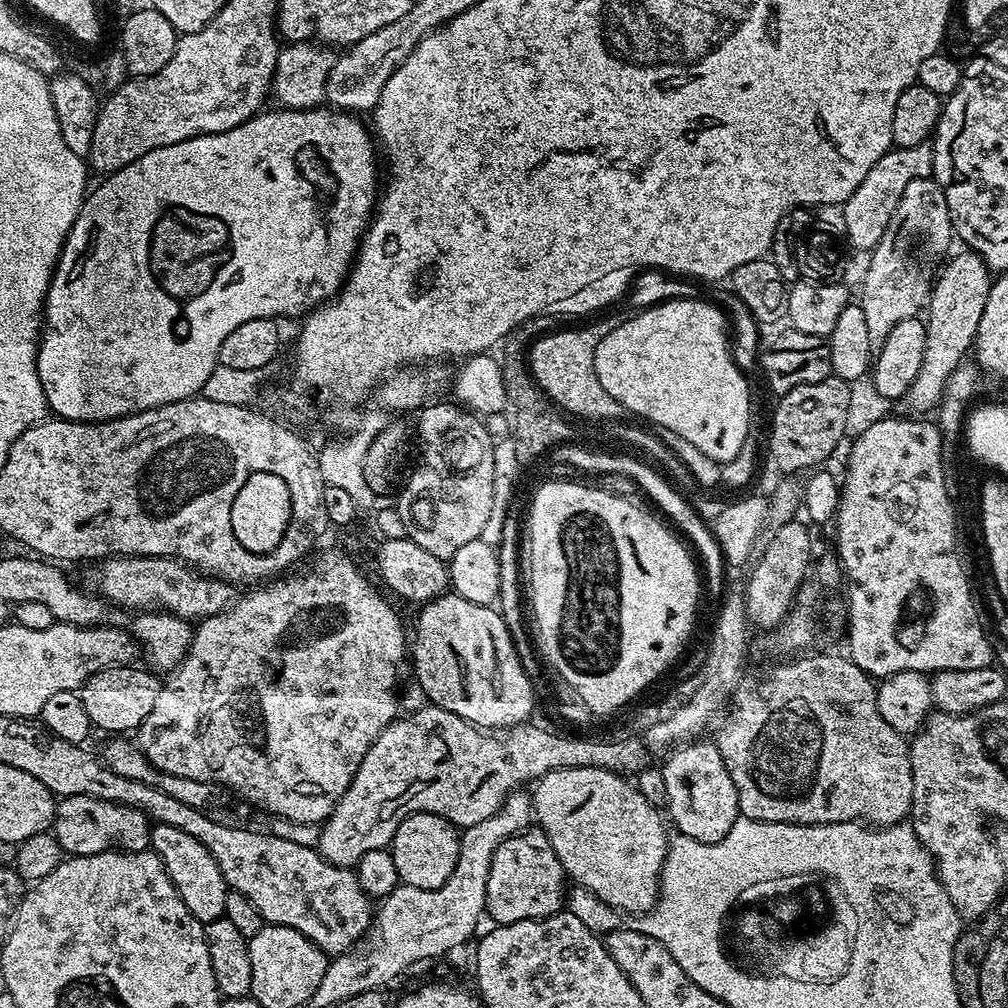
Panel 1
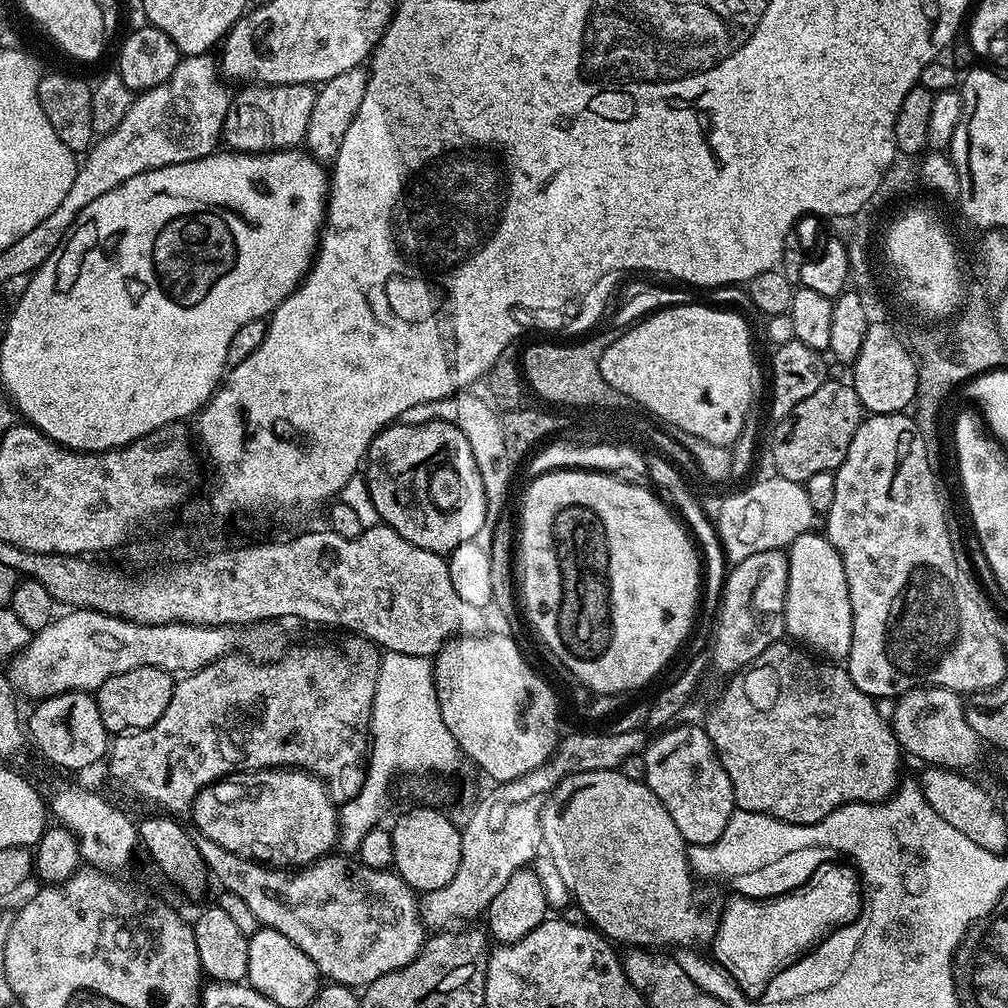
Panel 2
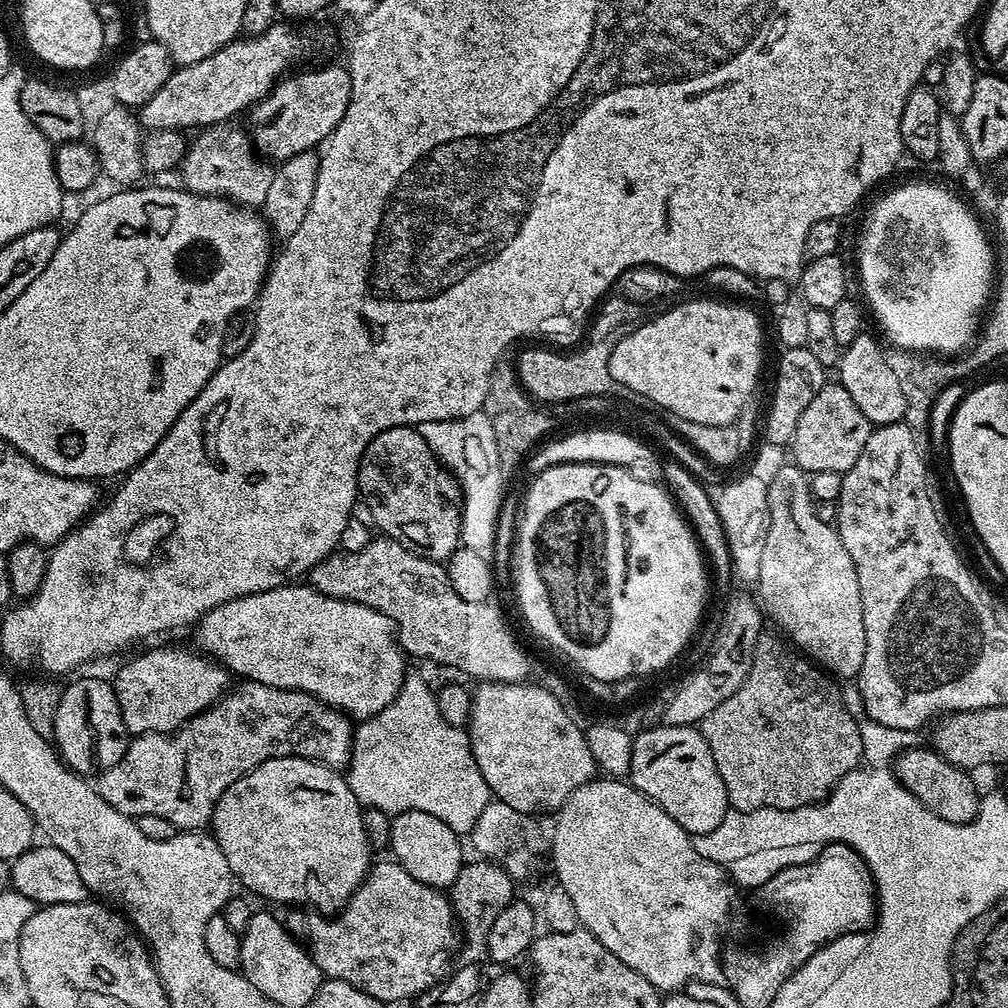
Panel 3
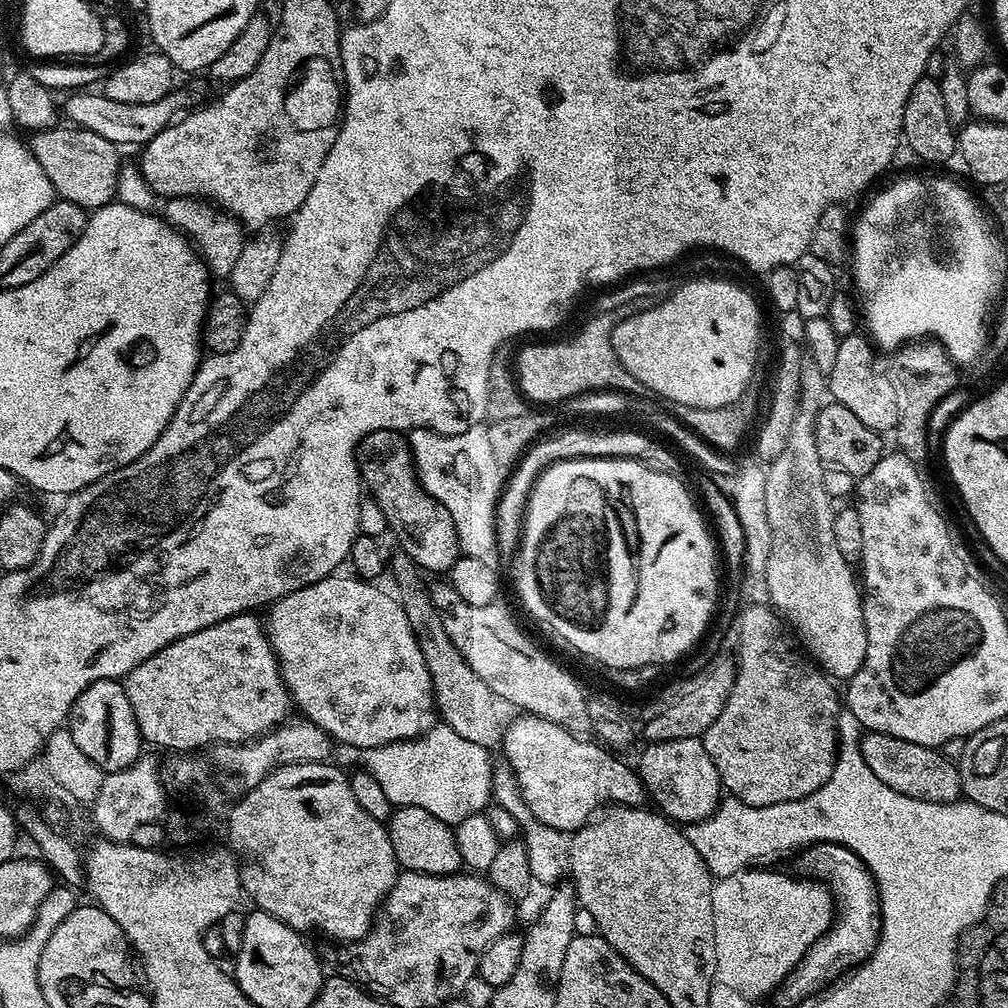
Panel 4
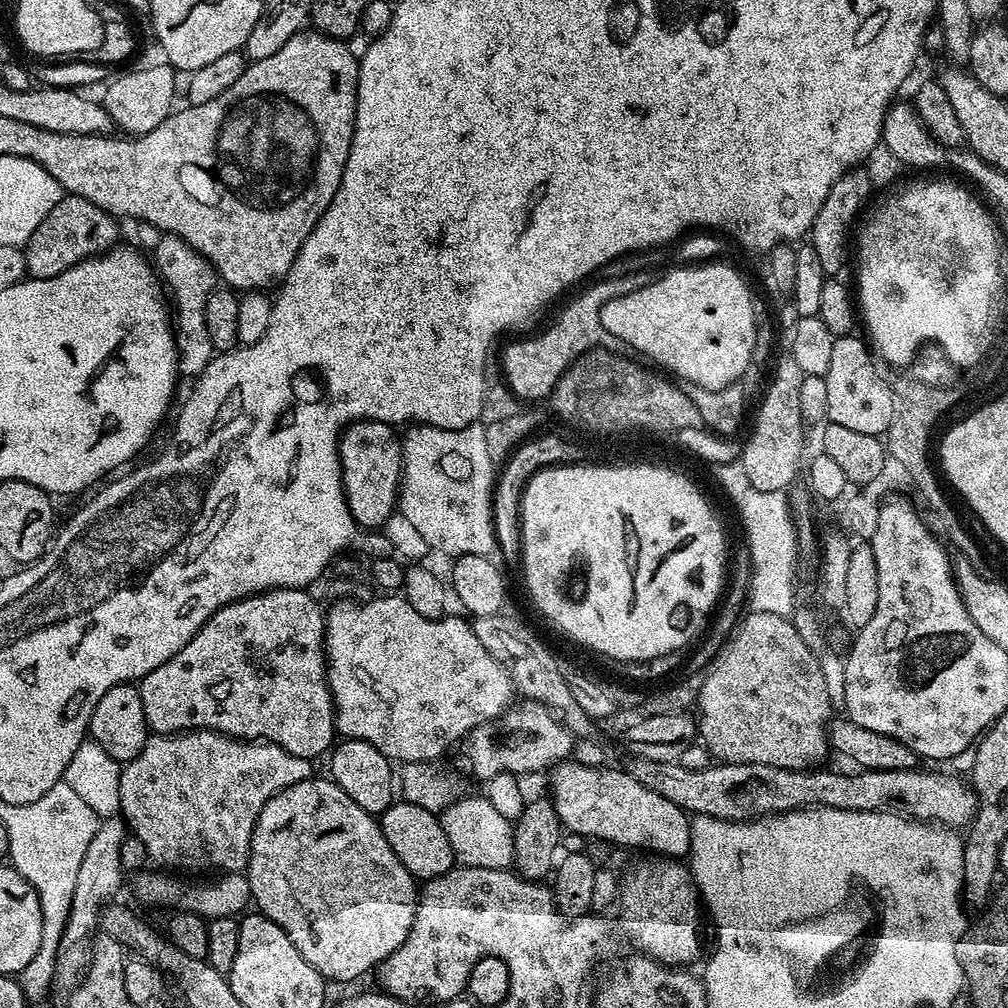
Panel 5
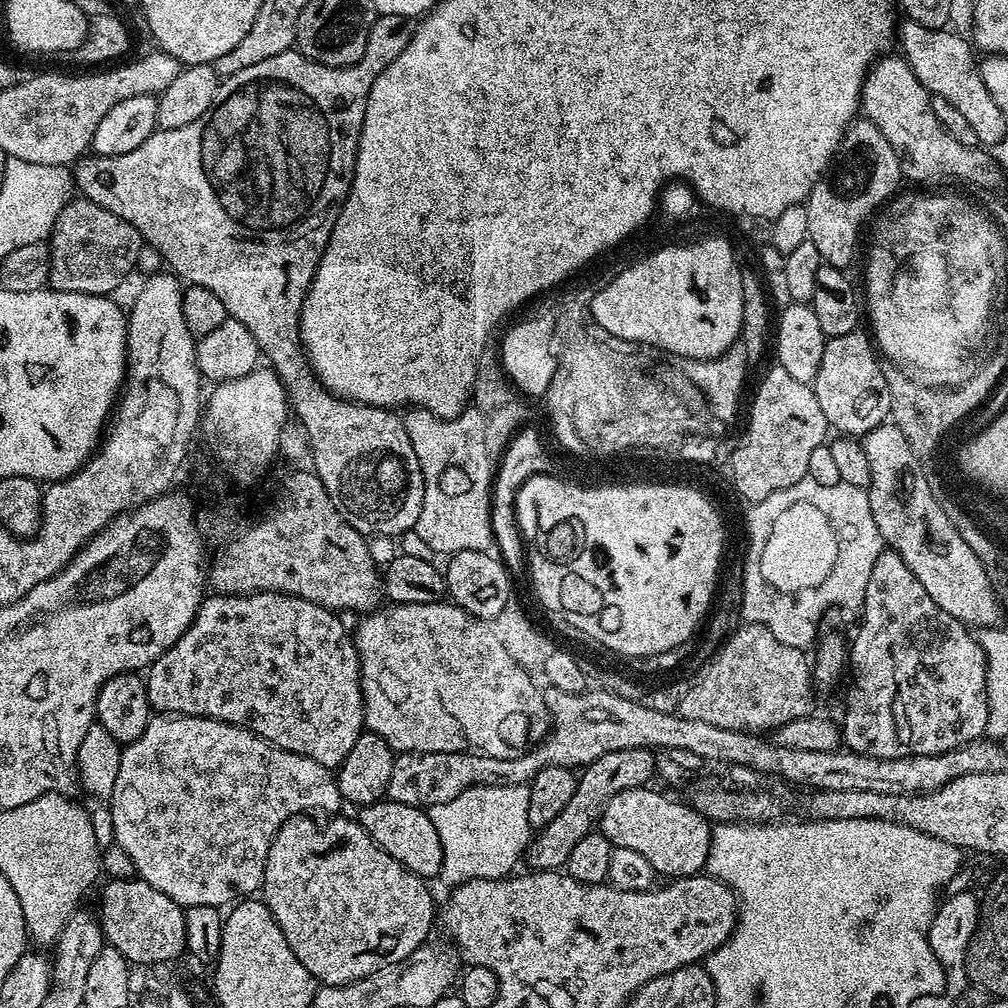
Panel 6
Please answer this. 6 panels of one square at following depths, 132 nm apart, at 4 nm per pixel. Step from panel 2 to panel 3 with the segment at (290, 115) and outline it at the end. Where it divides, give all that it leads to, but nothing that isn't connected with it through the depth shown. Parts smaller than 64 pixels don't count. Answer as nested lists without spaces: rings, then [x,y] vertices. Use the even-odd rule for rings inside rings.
[[[223,122],[203,129],[197,136],[200,137],[193,144],[191,141],[182,161],[183,187],[189,192],[219,194],[241,206],[263,205],[266,190],[270,190],[274,168],[271,163],[252,153],[254,141],[251,135],[245,129],[243,132],[236,122]]]

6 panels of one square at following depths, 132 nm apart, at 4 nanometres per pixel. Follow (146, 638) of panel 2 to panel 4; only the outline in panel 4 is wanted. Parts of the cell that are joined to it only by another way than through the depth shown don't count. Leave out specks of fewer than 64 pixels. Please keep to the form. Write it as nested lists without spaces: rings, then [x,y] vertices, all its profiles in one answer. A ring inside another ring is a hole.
[[[333,574],[314,582],[310,586],[302,586],[302,590],[294,590],[286,594],[280,600],[274,601],[267,609],[266,631],[268,641],[272,643],[272,649],[276,655],[276,660],[280,663],[280,673],[284,679],[284,684],[288,688],[288,695],[291,696],[293,705],[301,708],[303,719],[309,720],[311,724],[316,724],[325,734],[332,737],[333,741],[340,744],[366,748],[380,747],[386,743],[394,743],[396,740],[413,740],[416,737],[428,732],[437,723],[438,716],[434,711],[432,697],[432,682],[430,670],[427,669],[427,662],[419,649],[416,636],[410,628],[410,621],[403,612],[403,606],[399,599],[391,592],[383,592],[376,588],[375,583],[361,580],[355,575],[340,576]]]

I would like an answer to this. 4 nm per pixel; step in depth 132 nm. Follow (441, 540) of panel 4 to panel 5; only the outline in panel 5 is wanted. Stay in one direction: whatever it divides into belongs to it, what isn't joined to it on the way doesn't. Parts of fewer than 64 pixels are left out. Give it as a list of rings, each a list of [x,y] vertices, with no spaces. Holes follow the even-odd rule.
[[[357,420],[356,423],[348,425],[340,433],[340,477],[344,483],[344,497],[348,503],[348,509],[352,515],[353,521],[356,521],[361,529],[376,530],[383,526],[398,504],[398,489],[402,479],[402,440],[398,435],[397,429],[391,424],[384,424],[381,420]]]

